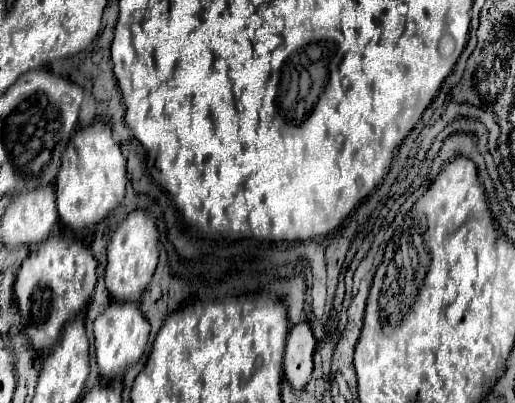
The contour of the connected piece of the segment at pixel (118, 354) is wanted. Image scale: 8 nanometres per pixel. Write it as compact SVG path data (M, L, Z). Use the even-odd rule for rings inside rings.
M113 301L97 319L93 325L93 333L95 333L95 355L97 355L97 365L101 371L103 379L111 379L111 377L119 377L123 375L123 371L137 363L145 351L147 345L147 337L149 337L149 321L147 317L141 313L139 303L119 303Z

